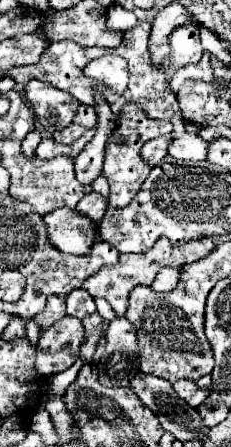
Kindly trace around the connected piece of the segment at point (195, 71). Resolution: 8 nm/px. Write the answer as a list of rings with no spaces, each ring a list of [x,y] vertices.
[[[204,51],[204,54],[197,64],[189,64],[178,70],[172,80],[170,80],[170,88],[174,92],[178,92],[178,88],[188,79],[202,80],[204,82],[211,82],[214,79],[212,66],[210,66],[211,54]]]

